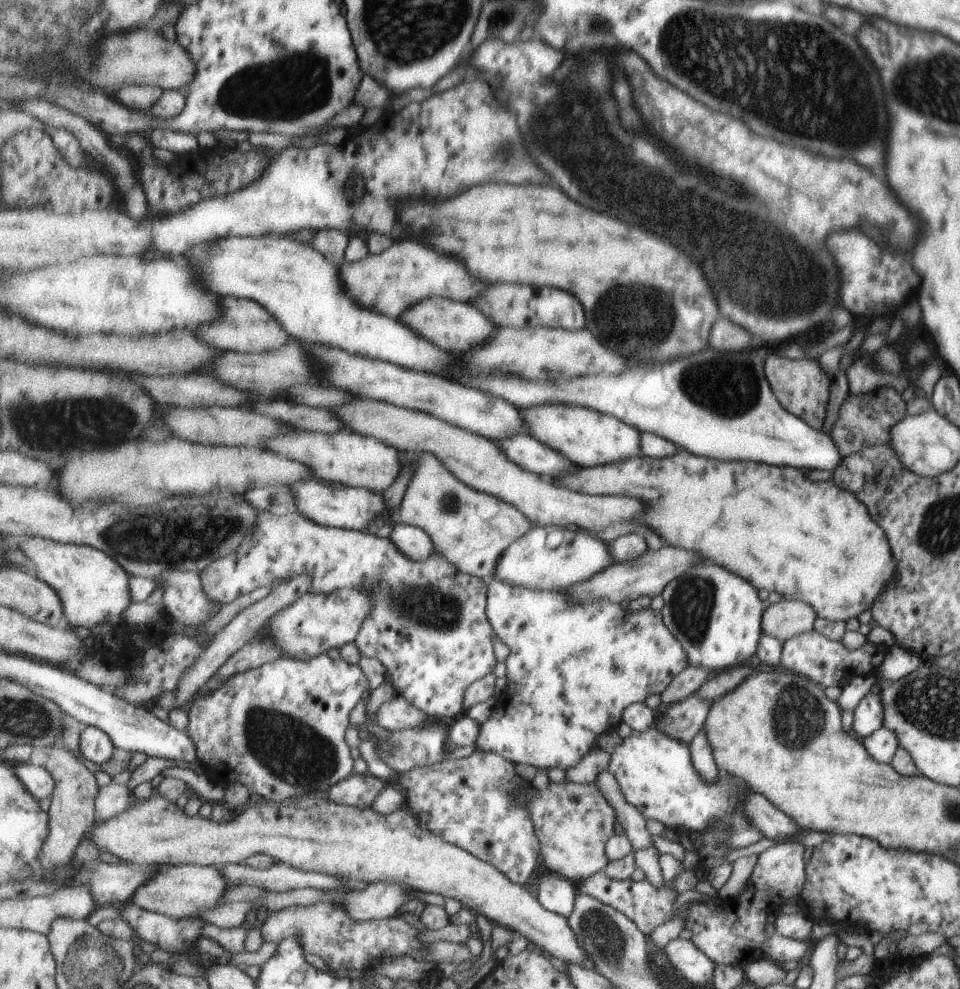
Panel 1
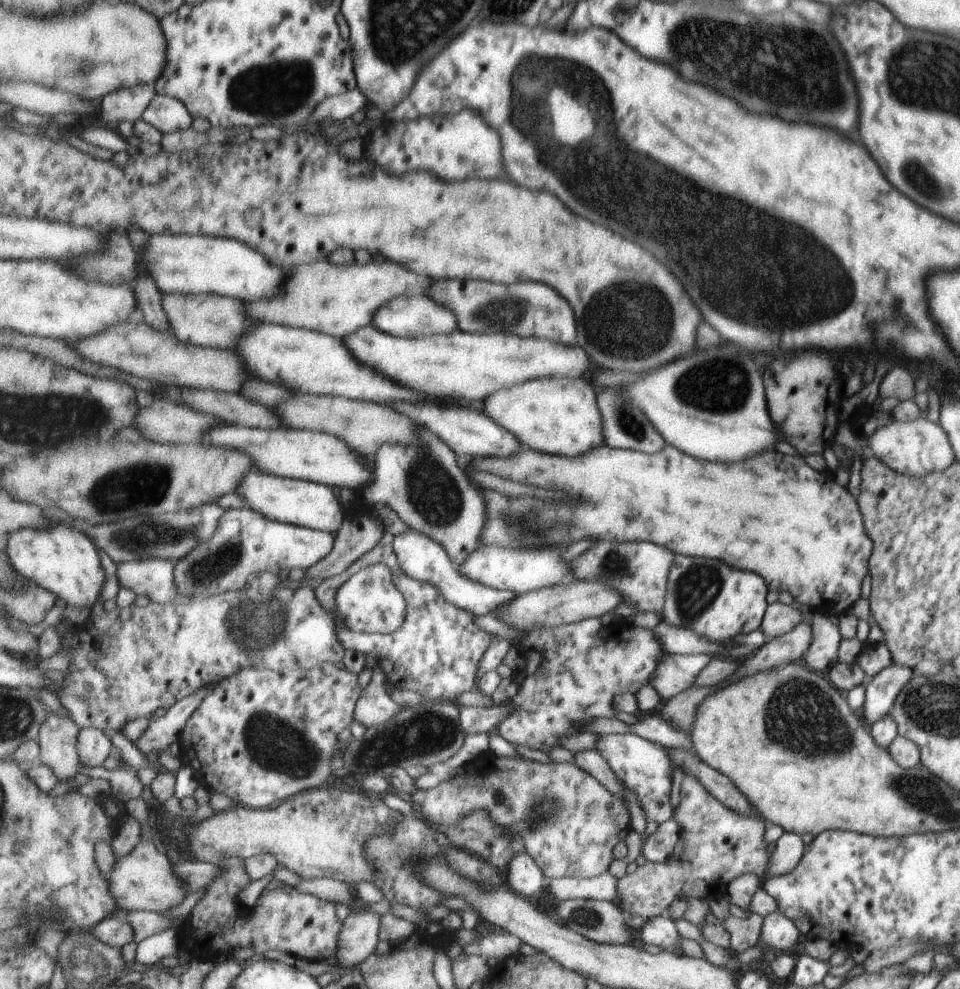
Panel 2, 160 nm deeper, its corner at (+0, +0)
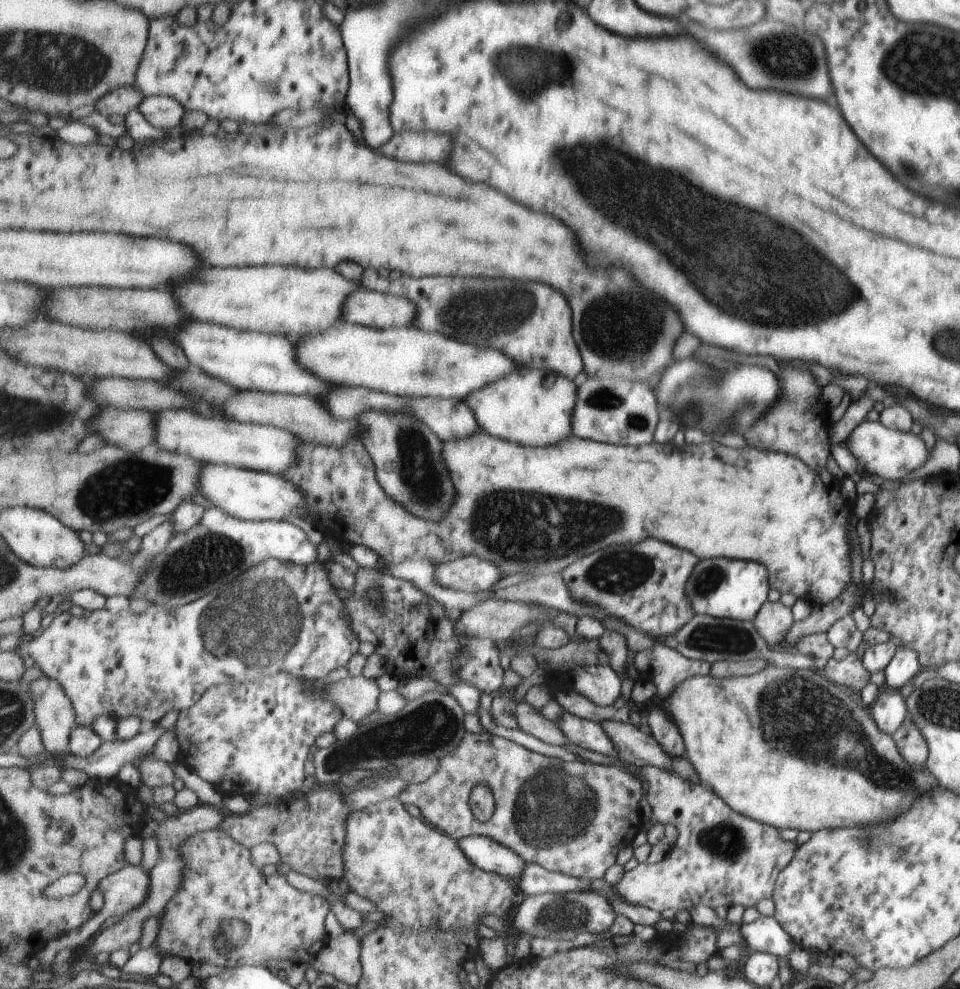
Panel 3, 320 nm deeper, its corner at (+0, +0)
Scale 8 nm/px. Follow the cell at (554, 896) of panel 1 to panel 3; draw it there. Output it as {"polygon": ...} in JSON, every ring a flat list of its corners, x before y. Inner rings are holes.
{"polygon":[[480,835,463,838,459,843,473,863,481,869,504,875,516,884,519,882,526,860,514,849]]}

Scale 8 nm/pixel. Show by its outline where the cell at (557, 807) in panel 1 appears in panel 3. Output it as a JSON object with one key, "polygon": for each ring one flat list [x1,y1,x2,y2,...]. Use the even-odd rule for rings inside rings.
{"polygon":[[470,731,466,733,466,738,462,741,462,744,452,753,445,756,441,760,441,764,437,773,429,778,427,781,422,783,413,782,410,783,401,794,400,799,402,799,405,804,414,804,418,806,422,812,422,818,424,818,428,823,435,825,444,832,447,832,452,838,457,841,463,838,480,835,487,836,505,844,507,847,514,849,517,853,521,854,527,861,534,861,540,863,543,867,550,869,551,871,559,872,561,875,566,875,567,877,577,877,578,879,592,880,592,879,602,879,606,874,607,870,614,866,617,862,618,854,623,848,630,846,634,836,640,832,640,808,638,808,638,802,642,798,642,786,640,786,640,780,638,780,638,775,634,775,631,771,628,771,620,766,615,765,604,765,591,763,590,761,562,761,562,759,551,758,534,752,514,742,512,740,494,735,489,731,474,733],[479,784,487,784,493,788,494,794,497,800,497,811,487,823,482,822,475,815,472,808,471,798,474,789]]}

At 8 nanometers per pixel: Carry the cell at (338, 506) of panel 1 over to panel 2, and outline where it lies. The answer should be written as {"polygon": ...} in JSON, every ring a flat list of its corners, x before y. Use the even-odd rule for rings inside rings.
{"polygon":[[256,469,250,471,245,479,239,482,237,492,249,505,248,508,261,512,270,520,295,524,326,532,339,532,346,522,340,493,331,485,316,481,293,479,266,473]]}

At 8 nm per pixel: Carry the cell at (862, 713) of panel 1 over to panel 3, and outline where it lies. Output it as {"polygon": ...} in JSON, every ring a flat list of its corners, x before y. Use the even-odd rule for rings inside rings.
{"polygon":[[897,647,890,663,884,669,886,681,883,688,904,694,914,675,922,670,917,650]]}

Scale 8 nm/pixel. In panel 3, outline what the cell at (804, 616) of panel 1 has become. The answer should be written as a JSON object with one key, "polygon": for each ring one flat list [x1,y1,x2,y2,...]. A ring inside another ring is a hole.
{"polygon":[[768,601,763,604,754,620,758,634,770,645,782,644,794,626,791,607,781,601]]}

